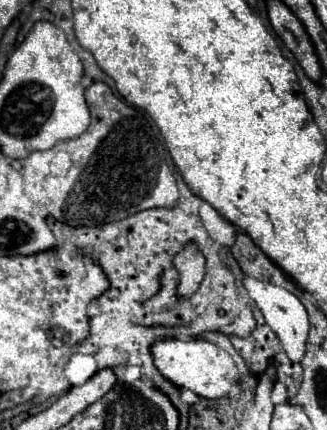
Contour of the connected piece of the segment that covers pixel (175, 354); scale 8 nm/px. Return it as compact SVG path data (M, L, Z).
M204 338L158 340L152 344L152 356L154 356L156 368L164 378L168 378L178 388L192 390L202 398L210 398L210 400L222 398L230 392L234 384L238 384L238 368L230 358L230 354Z

